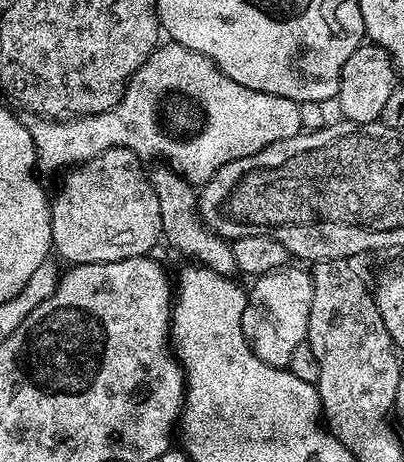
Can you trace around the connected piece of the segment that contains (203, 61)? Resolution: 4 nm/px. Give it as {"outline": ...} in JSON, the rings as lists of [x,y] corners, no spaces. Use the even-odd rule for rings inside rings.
{"outline":[[[167,41],[155,48],[144,64],[140,64],[126,85],[124,96],[115,106],[108,108],[108,112],[67,116],[63,119],[34,116],[29,119],[28,125],[39,171],[66,172],[100,156],[100,152],[119,146],[128,148],[143,160],[158,158],[154,160],[169,166],[189,182],[205,184],[213,174],[220,172],[220,168],[224,168],[224,164],[232,164],[232,160],[252,156],[268,148],[268,144],[276,144],[303,133],[303,107],[293,97],[286,97],[285,93],[269,94],[244,84],[236,84],[236,80],[224,76],[224,72],[220,72],[208,56],[192,48],[184,48],[178,42]]]}

